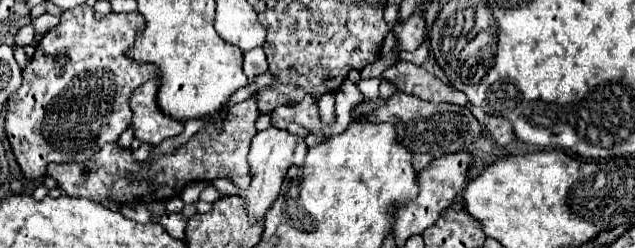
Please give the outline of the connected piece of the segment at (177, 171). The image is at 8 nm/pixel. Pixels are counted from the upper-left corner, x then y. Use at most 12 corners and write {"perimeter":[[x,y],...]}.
{"perimeter":[[257,94],[169,154],[137,162],[105,144],[83,164],[49,164],[65,196],[139,204],[149,188],[251,182]]}

